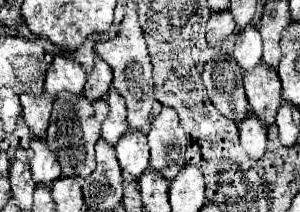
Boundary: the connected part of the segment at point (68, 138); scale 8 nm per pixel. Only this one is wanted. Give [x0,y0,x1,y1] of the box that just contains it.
[47,95,107,179]

